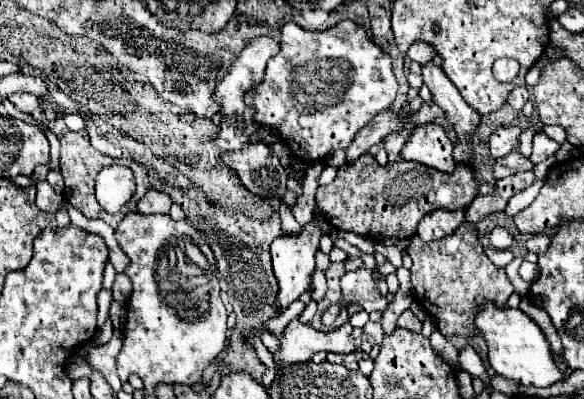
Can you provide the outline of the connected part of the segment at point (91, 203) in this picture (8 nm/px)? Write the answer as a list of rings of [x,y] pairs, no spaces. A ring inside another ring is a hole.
[[[57,110],[57,116],[55,116],[55,120],[45,120],[45,126],[49,126],[55,134],[57,134],[57,138],[59,138],[59,142],[61,142],[61,156],[59,156],[59,168],[61,168],[61,174],[63,174],[63,180],[65,180],[65,188],[63,188],[63,198],[65,198],[65,202],[69,204],[69,206],[73,206],[73,208],[77,208],[81,214],[85,214],[87,218],[101,218],[101,220],[105,220],[111,228],[117,228],[117,224],[119,224],[119,220],[121,220],[121,216],[123,216],[123,212],[117,212],[117,214],[109,214],[109,212],[105,212],[101,206],[99,206],[99,202],[97,202],[97,198],[95,198],[95,176],[97,176],[97,172],[101,170],[101,168],[105,168],[105,166],[113,166],[113,164],[119,164],[119,166],[127,166],[127,168],[131,168],[133,170],[133,174],[135,174],[135,184],[137,184],[137,190],[135,190],[135,194],[133,194],[133,198],[125,204],[125,210],[129,212],[129,210],[135,210],[135,204],[137,204],[137,200],[149,190],[149,178],[147,178],[147,170],[145,170],[145,166],[141,166],[141,164],[137,164],[137,162],[133,162],[133,160],[121,160],[121,158],[111,158],[111,156],[105,156],[105,154],[101,154],[101,152],[97,152],[93,146],[91,146],[91,142],[89,142],[89,136],[87,136],[87,132],[85,130],[81,130],[81,132],[73,132],[73,130],[69,130],[67,126],[65,126],[65,122],[63,122],[63,114],[65,112],[61,112],[61,110]]]

